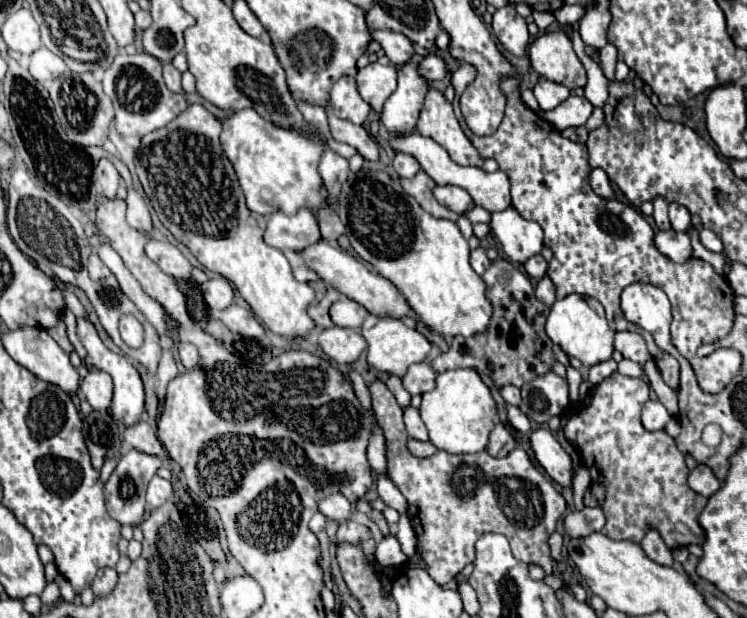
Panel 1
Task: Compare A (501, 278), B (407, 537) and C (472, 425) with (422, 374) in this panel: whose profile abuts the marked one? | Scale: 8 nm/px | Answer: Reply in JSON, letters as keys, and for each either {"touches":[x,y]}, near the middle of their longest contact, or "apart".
{"A":{"touches":[430,366]},"B":"apart","C":{"touches":[433,387]}}

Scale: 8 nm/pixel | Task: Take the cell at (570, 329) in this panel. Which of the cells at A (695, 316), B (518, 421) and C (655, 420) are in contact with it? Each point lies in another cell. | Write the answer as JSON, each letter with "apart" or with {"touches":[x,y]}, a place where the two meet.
{"A":{"touches":[597,300]},"B":"apart","C":"apart"}

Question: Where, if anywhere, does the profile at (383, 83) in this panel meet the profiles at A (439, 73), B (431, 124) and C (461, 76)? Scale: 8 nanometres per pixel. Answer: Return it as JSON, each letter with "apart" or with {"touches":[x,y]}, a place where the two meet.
{"A":"apart","B":"apart","C":"apart"}

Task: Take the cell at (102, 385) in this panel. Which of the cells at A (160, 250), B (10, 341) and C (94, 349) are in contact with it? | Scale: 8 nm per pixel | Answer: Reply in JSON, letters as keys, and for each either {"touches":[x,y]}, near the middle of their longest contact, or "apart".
{"A":"apart","B":{"touches":[78,384]},"C":{"touches":[111,380]}}

